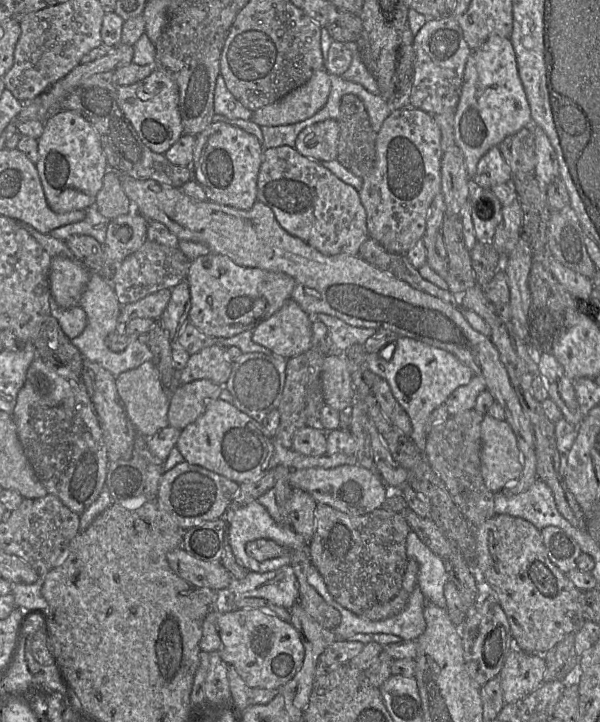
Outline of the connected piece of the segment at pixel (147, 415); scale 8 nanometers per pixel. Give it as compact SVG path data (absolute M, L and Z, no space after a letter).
M153 360L146 361L134 369L120 373L115 377L115 381L126 414L138 433L149 438L158 430L169 425L167 412L170 393L163 387Z

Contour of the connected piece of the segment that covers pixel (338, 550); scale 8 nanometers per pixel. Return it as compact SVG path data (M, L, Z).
M317 504L308 555L333 599L360 616L399 593L408 561L406 539L410 531L399 512L378 508L363 515L350 515L326 504Z

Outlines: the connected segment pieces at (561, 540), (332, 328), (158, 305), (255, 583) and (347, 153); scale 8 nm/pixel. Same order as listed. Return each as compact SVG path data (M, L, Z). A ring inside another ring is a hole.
M555 526L544 527L540 532L550 561L563 573L577 569L576 560L582 554L578 543Z
M329 314L314 315L327 327L329 337L329 354L343 354L353 344L364 345L365 341L377 331L373 328L356 327Z
M163 289L144 298L123 305L118 316L119 326L124 326L134 318L158 320L162 317L171 297L171 289Z
M289 564L265 573L248 572L245 578L234 580L227 588L216 591L215 609L219 614L235 611L237 602L244 598L262 598L290 610L299 600L298 583L292 566Z
M355 94L341 99L338 139L338 162L364 179L376 162L377 133L373 130L363 101Z

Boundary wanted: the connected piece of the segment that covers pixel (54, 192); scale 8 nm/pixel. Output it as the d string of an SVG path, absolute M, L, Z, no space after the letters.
M63 110L44 122L44 131L38 141L39 160L36 167L49 208L56 213L85 210L95 205L103 178L109 167L103 152L99 135L93 126L79 113Z

